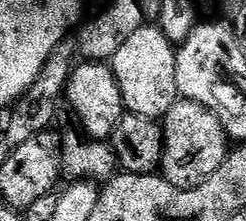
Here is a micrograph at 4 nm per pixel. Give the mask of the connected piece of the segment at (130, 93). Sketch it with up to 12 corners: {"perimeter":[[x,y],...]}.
{"perimeter":[[142,25],[111,58],[126,113],[157,121],[179,99],[177,49]]}

